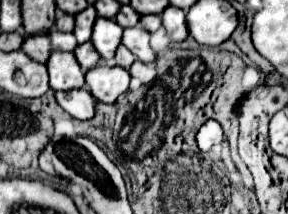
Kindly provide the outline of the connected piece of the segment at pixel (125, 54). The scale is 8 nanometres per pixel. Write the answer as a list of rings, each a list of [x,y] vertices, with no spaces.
[[[121,44],[119,48],[117,48],[117,54],[115,54],[115,62],[117,62],[117,66],[121,66],[121,68],[125,68],[125,70],[129,70],[131,68],[131,64],[135,62],[137,58]]]

